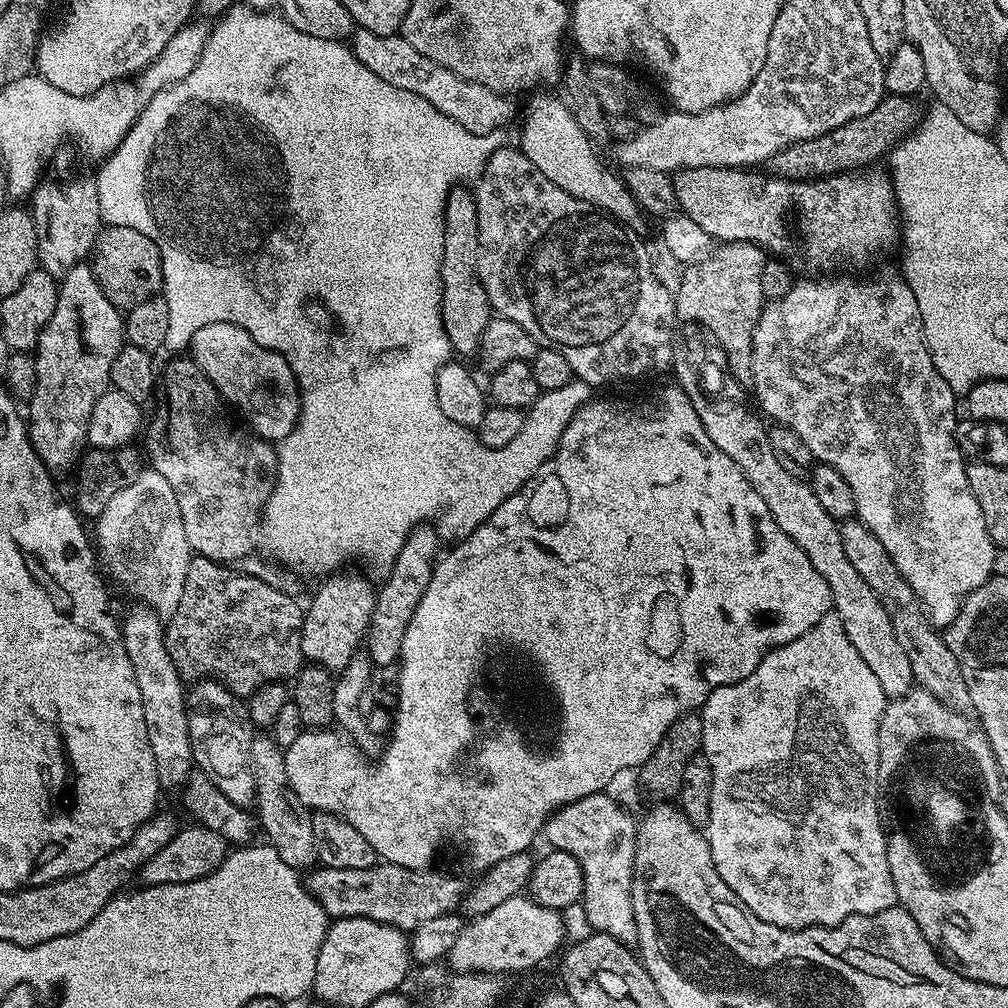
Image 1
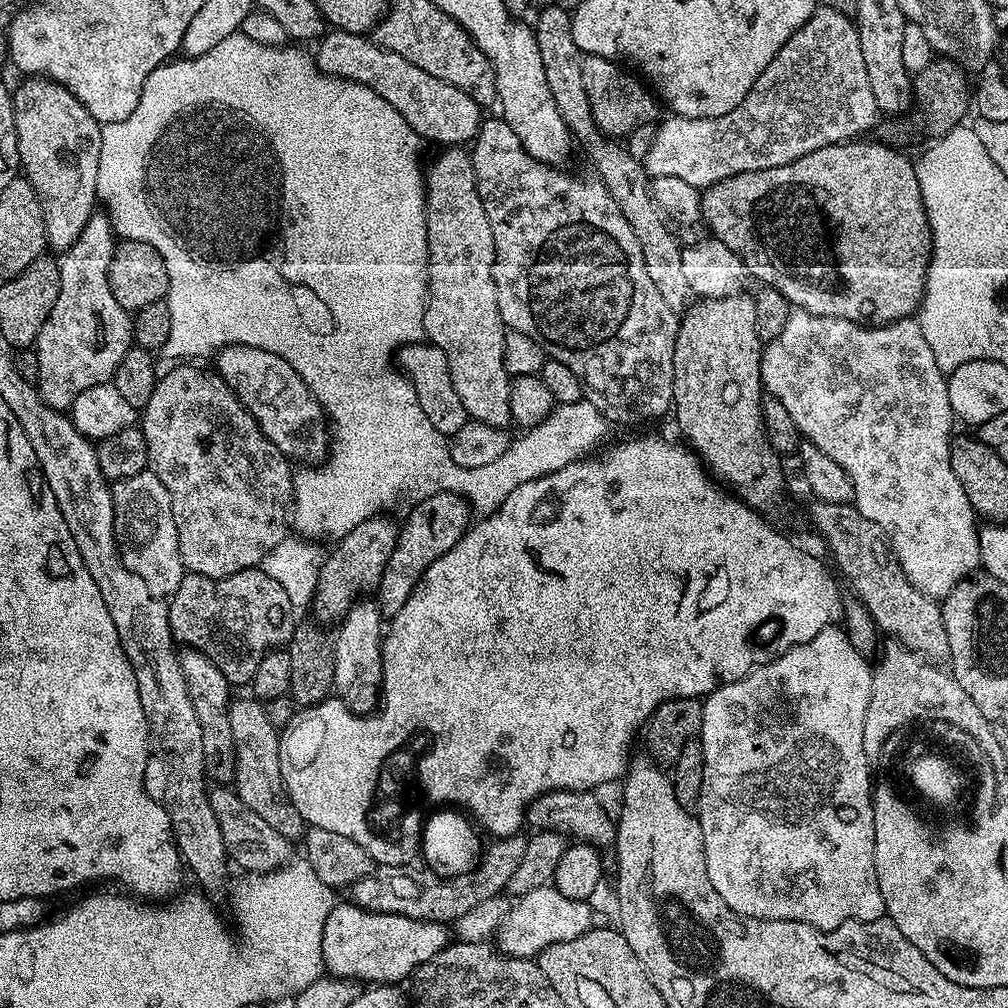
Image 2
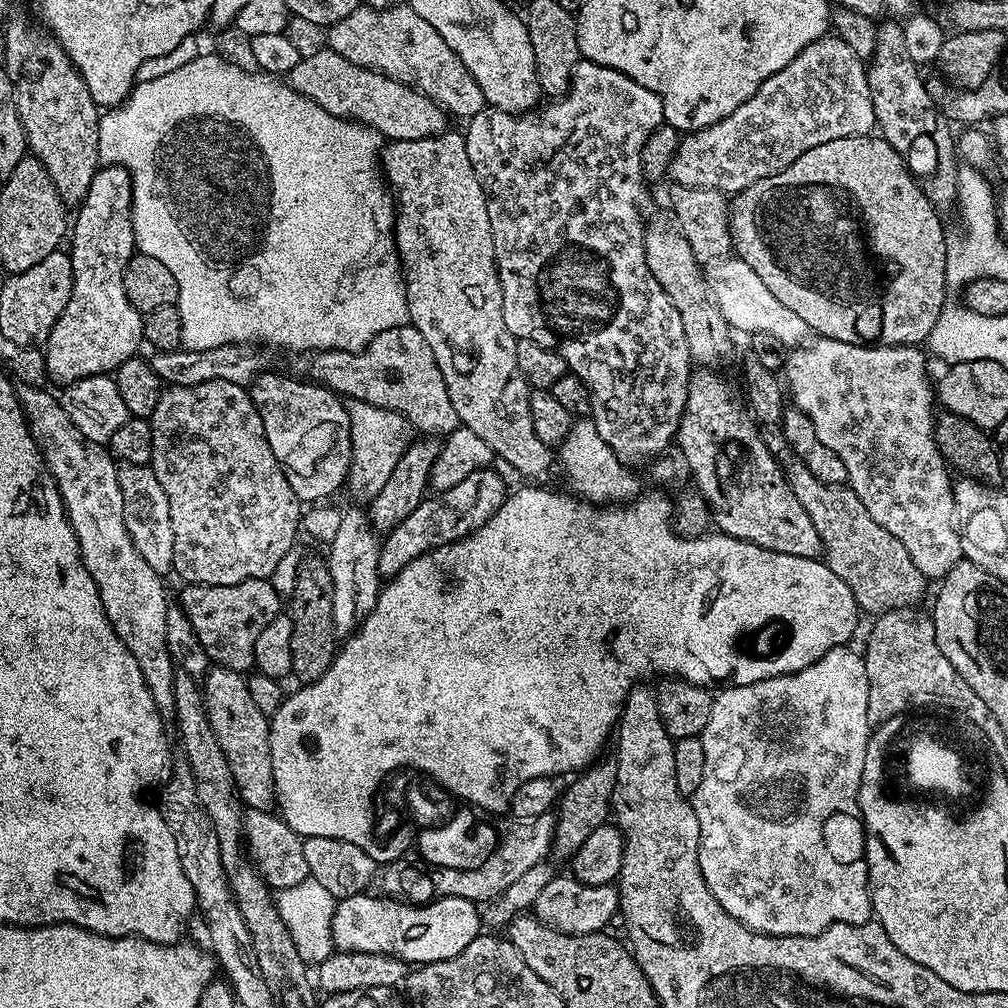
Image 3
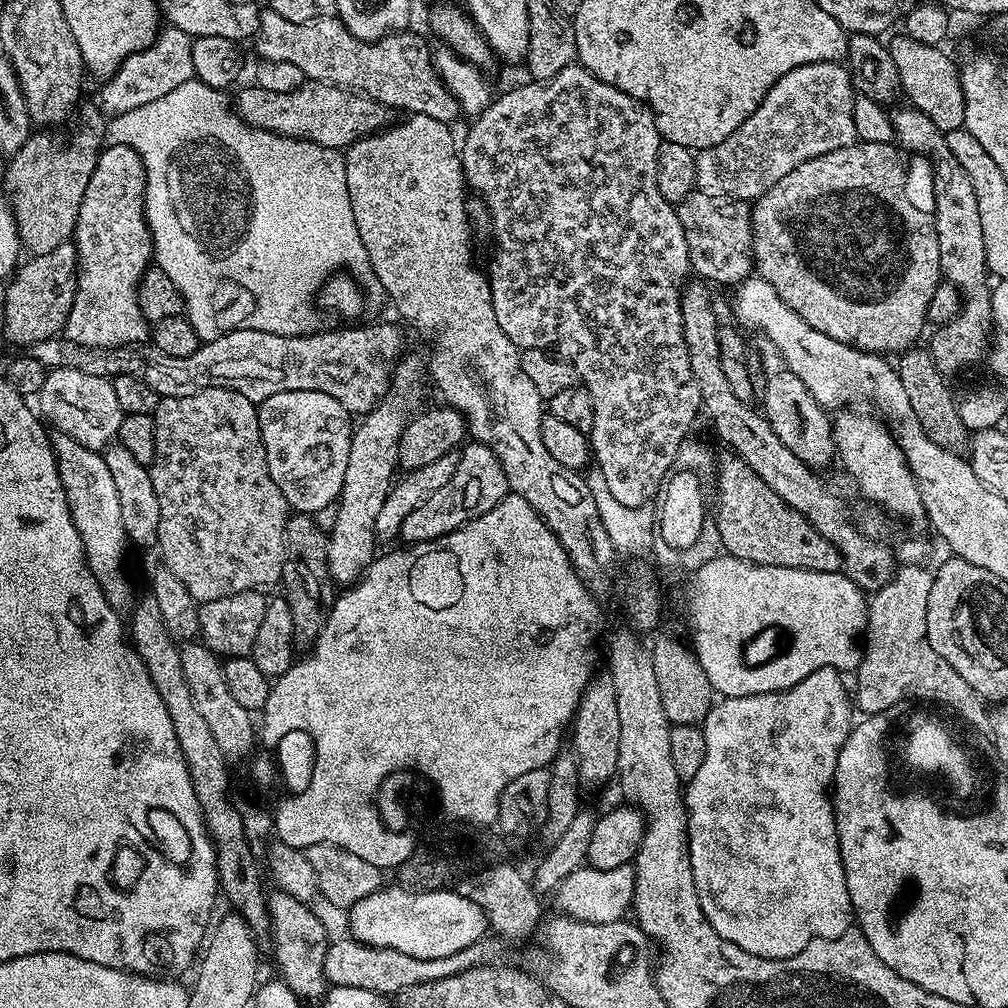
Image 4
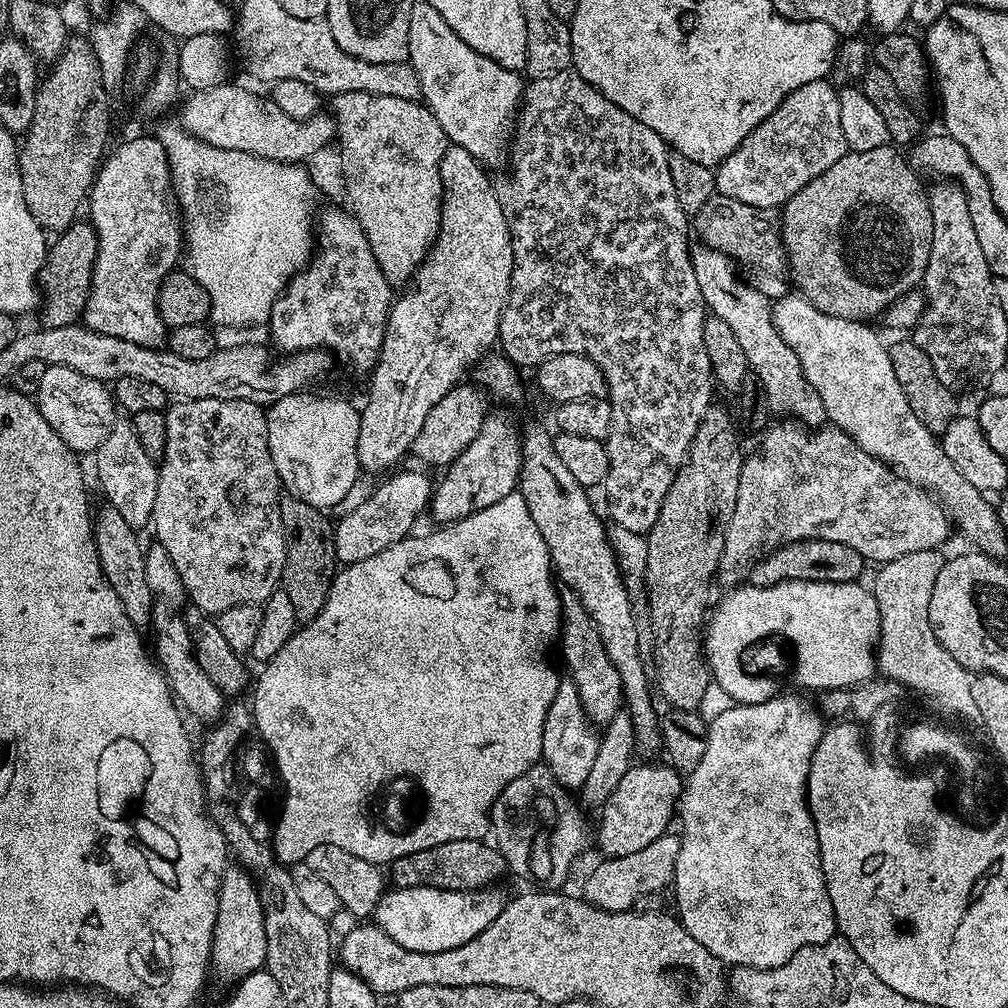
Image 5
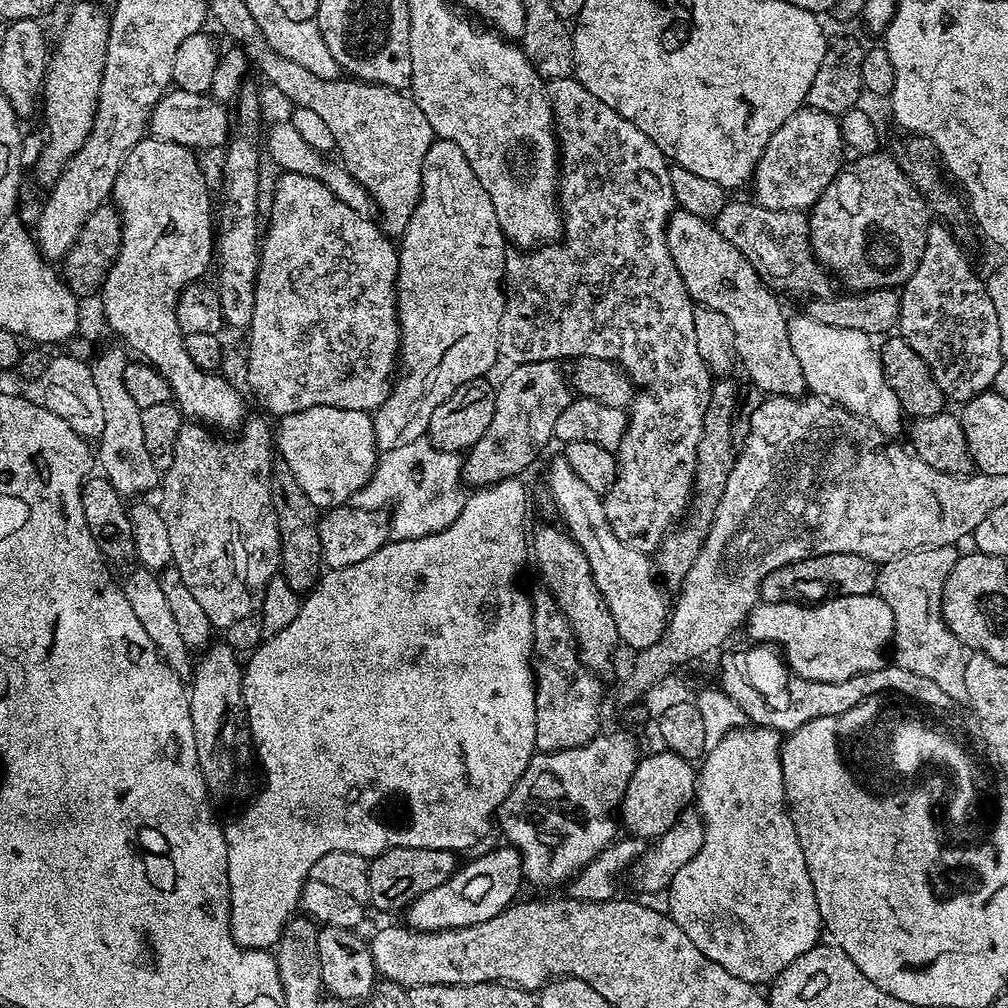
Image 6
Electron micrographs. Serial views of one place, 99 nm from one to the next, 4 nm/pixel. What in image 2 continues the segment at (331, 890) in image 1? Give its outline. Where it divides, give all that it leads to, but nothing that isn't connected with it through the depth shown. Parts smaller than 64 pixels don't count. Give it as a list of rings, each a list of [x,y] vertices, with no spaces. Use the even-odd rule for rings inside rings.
[[[523,835],[505,836],[496,838],[487,845],[486,851],[480,863],[472,872],[462,874],[460,877],[452,879],[444,879],[438,874],[421,870],[415,872],[415,867],[405,866],[402,864],[382,864],[373,867],[370,874],[366,874],[366,878],[358,878],[358,882],[350,885],[351,903],[365,908],[368,912],[381,912],[382,914],[398,914],[406,918],[414,918],[415,920],[430,920],[433,922],[455,922],[462,914],[467,914],[474,906],[478,906],[478,902],[486,902],[486,898],[494,898],[501,895],[507,889],[508,882],[514,870],[518,870],[518,862],[522,862],[522,854],[526,854],[527,839]]]

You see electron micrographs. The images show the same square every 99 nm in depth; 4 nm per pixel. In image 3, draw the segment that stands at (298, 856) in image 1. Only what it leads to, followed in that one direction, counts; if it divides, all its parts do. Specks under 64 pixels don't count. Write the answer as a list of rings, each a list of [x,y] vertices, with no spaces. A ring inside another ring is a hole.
[[[212,666],[203,677],[202,691],[214,738],[218,738],[218,746],[222,746],[226,762],[230,762],[230,774],[234,774],[236,793],[248,808],[273,811],[278,804],[278,781],[270,754],[270,720],[258,706],[254,706],[247,679],[229,668]]]

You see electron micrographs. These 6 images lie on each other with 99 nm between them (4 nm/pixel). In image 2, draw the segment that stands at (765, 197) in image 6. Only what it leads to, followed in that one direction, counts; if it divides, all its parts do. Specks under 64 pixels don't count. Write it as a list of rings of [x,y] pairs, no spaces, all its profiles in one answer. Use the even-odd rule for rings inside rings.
[[[820,6],[788,39],[782,50],[778,50],[770,66],[766,66],[758,82],[754,82],[750,94],[746,94],[743,102],[734,106],[730,114],[722,114],[718,118],[669,115],[669,120],[657,127],[653,146],[642,163],[649,177],[682,178],[682,182],[690,182],[690,186],[703,190],[743,172],[786,166],[786,162],[794,162],[822,146],[863,137],[871,133],[868,131],[872,123],[873,128],[877,123],[876,116],[878,109],[874,102],[874,90],[870,90],[870,74],[866,74],[855,19],[833,8]]]

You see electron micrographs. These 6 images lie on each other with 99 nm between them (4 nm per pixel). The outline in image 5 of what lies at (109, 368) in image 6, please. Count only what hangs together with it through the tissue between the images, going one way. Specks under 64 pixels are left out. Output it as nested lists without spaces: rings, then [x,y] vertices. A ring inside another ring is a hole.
[[[117,422],[112,425],[110,434],[94,453],[96,476],[100,479],[100,488],[104,491],[104,500],[130,522],[134,529],[143,529],[152,519],[154,498],[158,498],[160,474],[157,461],[152,460],[138,443],[138,434],[134,434],[131,423]]]

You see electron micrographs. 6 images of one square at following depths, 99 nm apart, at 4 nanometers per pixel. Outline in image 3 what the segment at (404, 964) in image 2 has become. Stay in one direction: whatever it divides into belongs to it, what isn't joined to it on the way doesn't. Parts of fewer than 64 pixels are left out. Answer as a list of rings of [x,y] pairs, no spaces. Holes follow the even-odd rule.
[[[383,894],[372,895],[351,896],[337,903],[332,923],[332,942],[339,951],[382,954],[402,960],[409,966],[423,966],[446,958],[454,958],[454,954],[462,954],[462,950],[466,950],[466,946],[470,946],[470,942],[474,942],[474,938],[481,935],[481,909],[466,898],[441,896],[433,899],[431,901],[433,904],[420,904],[421,902],[389,900]]]

